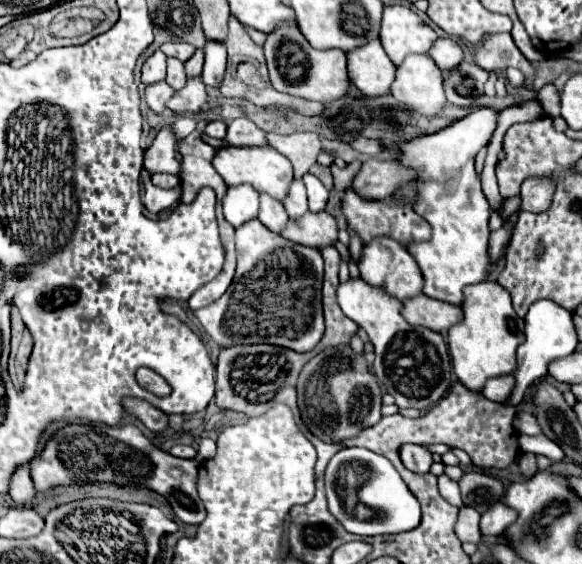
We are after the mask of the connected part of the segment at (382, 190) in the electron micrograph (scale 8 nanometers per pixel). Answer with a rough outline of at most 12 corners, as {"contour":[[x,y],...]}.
{"contour":[[366,159],[350,187],[366,201],[390,197],[410,183],[394,159]]}

